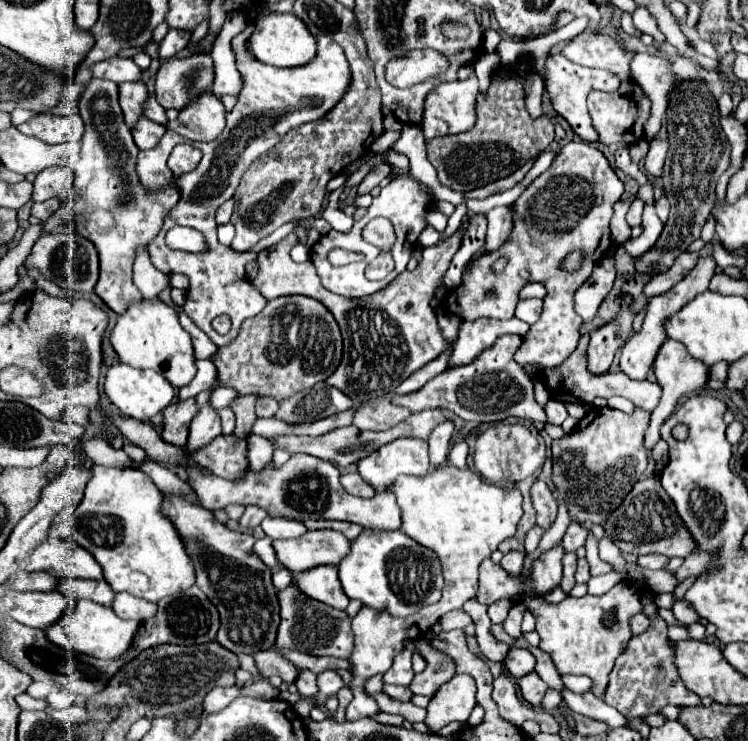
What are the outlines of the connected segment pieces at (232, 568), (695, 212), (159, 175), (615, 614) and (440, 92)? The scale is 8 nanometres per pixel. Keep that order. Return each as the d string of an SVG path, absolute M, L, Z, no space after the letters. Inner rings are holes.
M163 492L161 512L179 532L185 552L195 564L195 584L219 610L221 628L217 642L231 652L243 654L271 648L279 626L279 602L271 584L271 570L253 552L255 538L249 532L231 530L217 522L209 510L193 504L183 494Z
M681 80L669 92L667 134L669 134L667 136L669 152L663 168L663 188L665 188L665 196L671 202L671 214L655 248L651 248L635 262L637 270L645 274L651 274L655 268L659 272L665 272L665 268L669 268L673 260L681 252L685 252L693 240L699 238L701 228L707 222L713 208L717 178L729 168L729 160L731 160L729 158L731 144L719 124L717 100L711 94L707 82Z
M167 130L155 148L139 152L137 174L141 176L141 182L147 188L155 190L159 186L165 186L169 180L173 180L173 172L167 168L167 158L175 148L175 144L179 142L183 142L183 138Z
M631 582L615 584L603 596L567 596L559 604L549 604L545 598L537 596L532 586L525 583L525 604L529 612L537 618L537 632L541 636L539 648L545 650L559 674L585 674L593 678L595 692L601 694L609 680L609 672L617 656L627 648L631 638L629 616L641 612L641 592Z
M475 72L466 80L453 80L453 82L443 82L435 86L425 96L425 110L423 110L423 120L421 120L421 130L425 138L435 138L435 136L445 136L445 134L459 134L469 130L475 124L475 96L479 92L479 82Z

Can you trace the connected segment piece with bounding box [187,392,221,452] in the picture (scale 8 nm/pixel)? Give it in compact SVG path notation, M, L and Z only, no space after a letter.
M201 392L195 400L199 404L199 414L193 418L191 428L189 428L189 442L187 450L197 452L211 444L219 434L221 434L221 422L217 412L207 404L211 392Z

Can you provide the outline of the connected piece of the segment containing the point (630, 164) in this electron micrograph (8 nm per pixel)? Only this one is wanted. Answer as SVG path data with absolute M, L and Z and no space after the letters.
M623 146L621 150L615 152L615 162L617 162L617 168L621 168L625 174L633 176L633 178L639 182L639 186L649 184L649 178L647 178L647 176L639 170L639 166L631 160L631 156L629 156L629 146Z

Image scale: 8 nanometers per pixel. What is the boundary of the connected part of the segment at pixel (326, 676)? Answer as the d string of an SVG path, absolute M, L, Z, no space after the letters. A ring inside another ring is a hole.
M325 670L317 674L317 688L319 688L319 696L335 696L339 688L343 688L343 680L337 672L333 670Z

